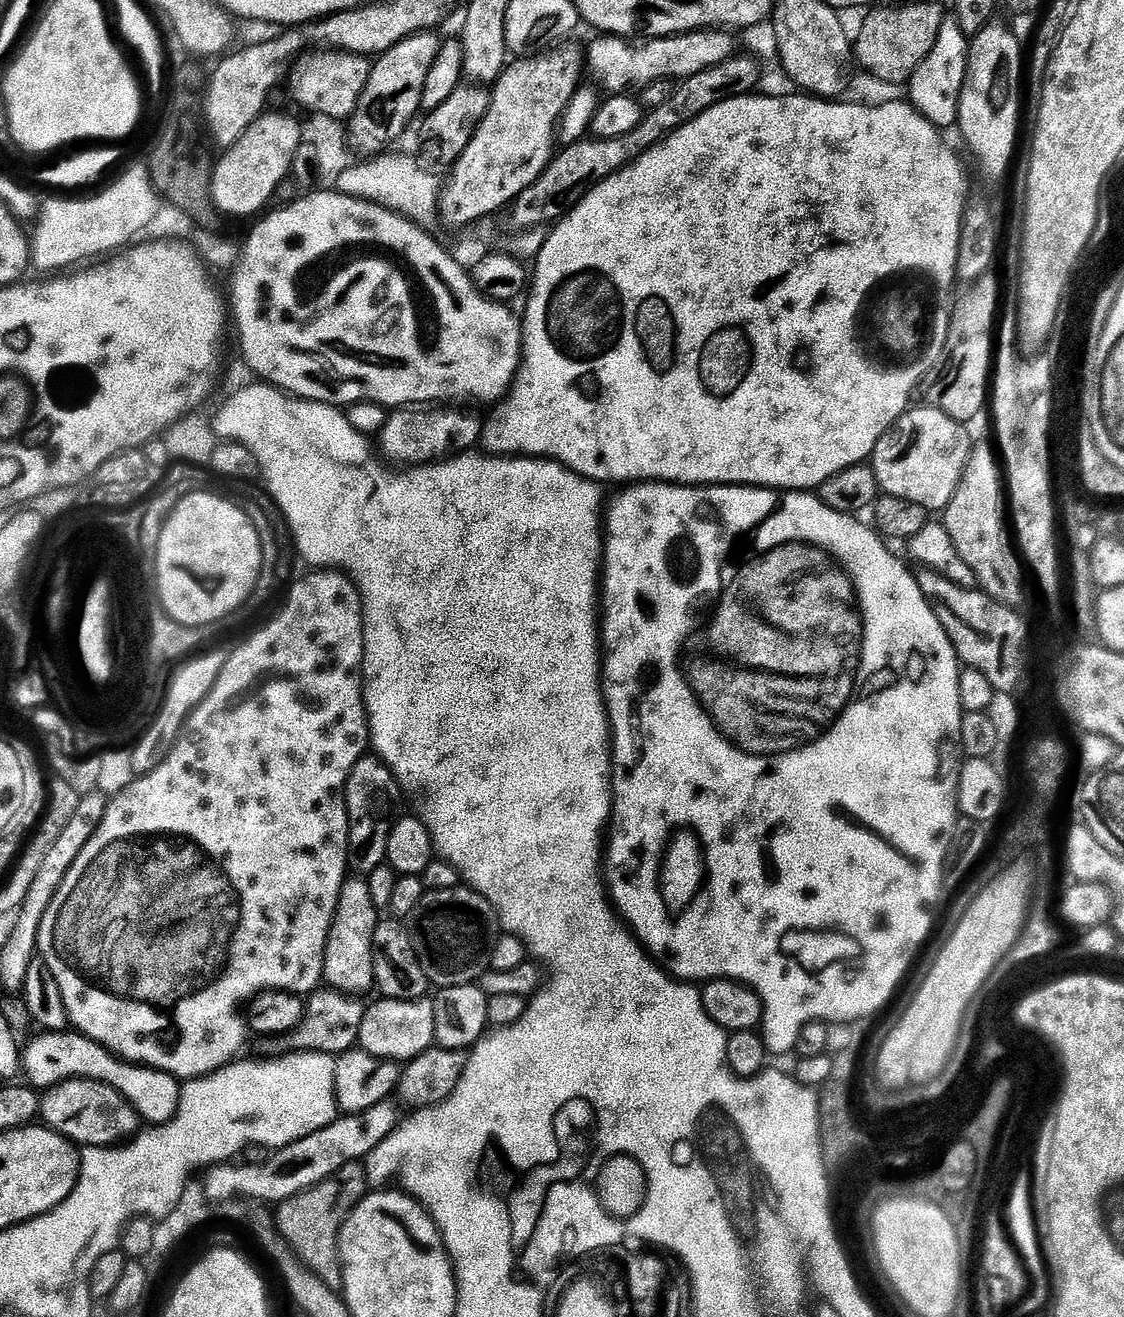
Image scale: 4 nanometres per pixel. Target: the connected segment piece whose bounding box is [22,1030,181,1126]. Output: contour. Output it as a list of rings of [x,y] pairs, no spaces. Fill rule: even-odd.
[[[75,1030],[63,1032],[45,1031],[37,1040],[32,1041],[22,1052],[22,1068],[28,1072],[27,1083],[37,1090],[47,1090],[63,1080],[100,1080],[109,1084],[126,1097],[136,1109],[141,1121],[149,1125],[167,1124],[176,1114],[180,1102],[181,1085],[169,1072],[159,1072],[156,1068],[145,1068],[118,1056],[88,1036],[81,1036]]]

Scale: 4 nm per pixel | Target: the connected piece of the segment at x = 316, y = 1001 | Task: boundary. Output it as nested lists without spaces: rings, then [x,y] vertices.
[[[317,990],[307,997],[304,1016],[291,1031],[272,1034],[264,1044],[263,1055],[279,1058],[298,1052],[322,1052],[339,1054],[348,1051],[360,1037],[360,1026],[364,1017],[365,1005],[359,999],[345,996],[335,990]]]

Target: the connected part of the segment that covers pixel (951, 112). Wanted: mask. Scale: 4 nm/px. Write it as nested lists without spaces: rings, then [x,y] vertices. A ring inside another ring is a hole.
[[[945,19],[942,30],[938,30],[938,38],[928,57],[912,72],[912,79],[906,85],[907,99],[917,112],[935,124],[937,129],[945,130],[957,123],[960,114],[960,95],[966,78],[968,65],[968,46],[970,40],[960,29],[955,19]]]

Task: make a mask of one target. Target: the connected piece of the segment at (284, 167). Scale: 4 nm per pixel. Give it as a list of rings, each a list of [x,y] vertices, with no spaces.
[[[265,111],[238,138],[238,142],[223,153],[224,157],[217,159],[212,173],[212,197],[216,207],[225,217],[252,216],[255,212],[263,213],[269,207],[268,199],[280,188],[284,179],[289,179],[294,162],[294,154],[302,143],[300,124],[292,116],[284,112]]]

